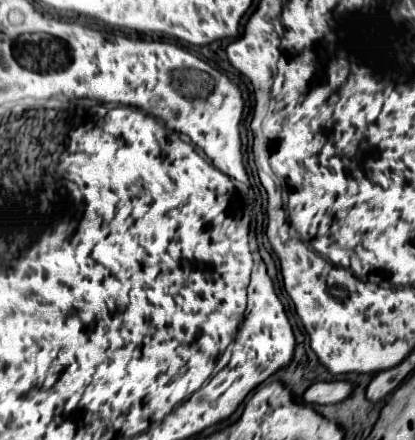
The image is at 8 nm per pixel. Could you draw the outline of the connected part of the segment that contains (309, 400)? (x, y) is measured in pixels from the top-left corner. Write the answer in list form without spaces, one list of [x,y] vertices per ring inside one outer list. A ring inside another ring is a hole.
[[[340,380],[320,381],[312,383],[304,395],[302,401],[306,405],[328,405],[328,403],[338,403],[344,401],[350,395],[352,387],[350,383]]]

